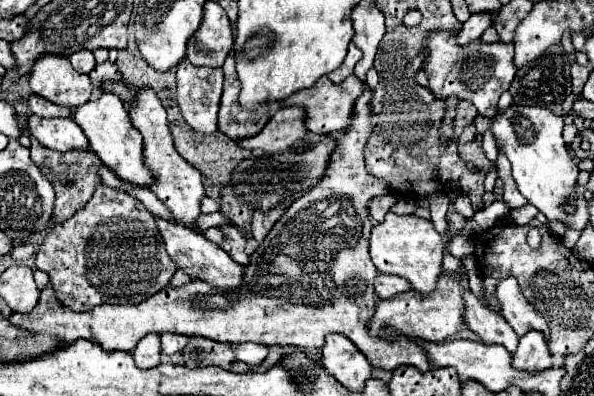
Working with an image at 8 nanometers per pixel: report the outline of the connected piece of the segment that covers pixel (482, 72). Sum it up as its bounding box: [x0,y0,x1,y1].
[424,33,514,117]

